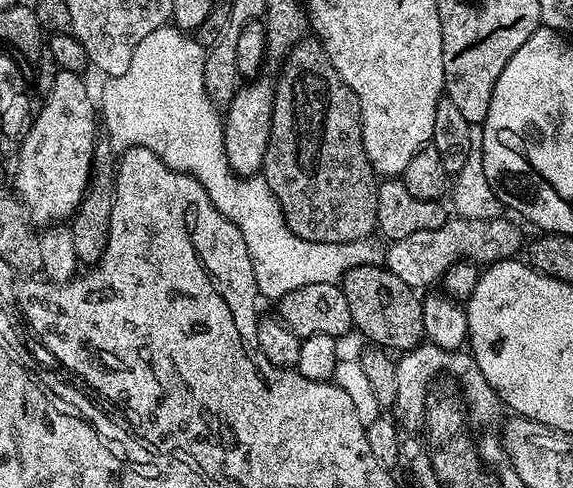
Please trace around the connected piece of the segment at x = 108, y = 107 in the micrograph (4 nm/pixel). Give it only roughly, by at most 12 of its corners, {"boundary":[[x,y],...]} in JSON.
{"boundary":[[151,30],[99,96],[117,150],[194,176],[272,302],[381,264],[299,238],[264,175],[231,170],[205,52]]}

